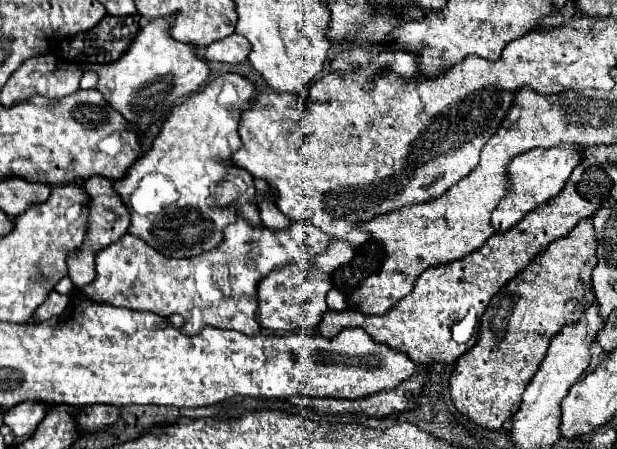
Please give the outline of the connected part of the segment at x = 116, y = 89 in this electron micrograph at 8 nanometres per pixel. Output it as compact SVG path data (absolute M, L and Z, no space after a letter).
M156 17L148 21L136 35L136 41L132 41L132 49L112 65L82 65L84 71L98 73L98 89L104 93L104 99L112 103L130 125L146 129L152 123L150 115L164 115L168 105L172 107L178 99L196 93L210 75L206 59L198 57L198 45L176 41L170 35L172 21L174 17Z

